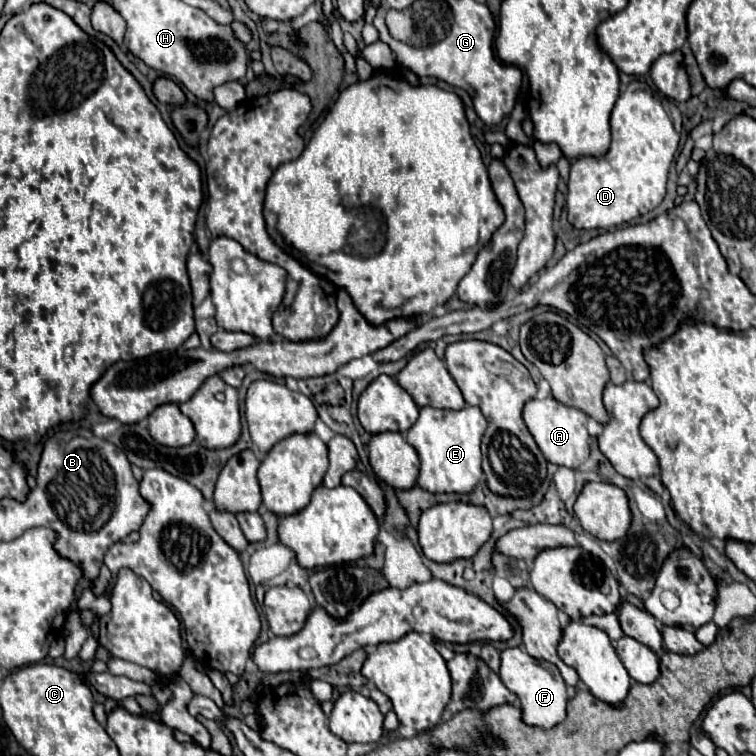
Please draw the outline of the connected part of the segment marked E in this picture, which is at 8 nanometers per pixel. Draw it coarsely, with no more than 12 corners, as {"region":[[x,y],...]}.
{"region":[[421,408],[405,440],[417,484],[471,492],[483,478],[485,416]]}

